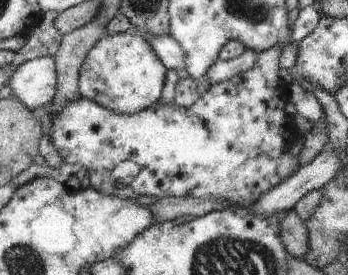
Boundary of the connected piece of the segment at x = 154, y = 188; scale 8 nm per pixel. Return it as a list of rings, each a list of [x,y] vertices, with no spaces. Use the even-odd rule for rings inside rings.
[[[274,47],[274,48],[268,48],[268,50],[266,50],[266,51],[264,51],[264,52],[261,52],[261,53],[258,53],[258,54],[257,54],[257,58],[256,58],[256,64],[254,64],[254,66],[252,66],[252,68],[250,68],[250,70],[247,70],[247,71],[246,71],[246,72],[244,72],[244,74],[238,74],[238,76],[233,76],[233,77],[232,77],[232,78],[230,78],[230,80],[226,80],[226,82],[220,82],[220,84],[212,84],[212,86],[209,86],[209,88],[208,88],[208,90],[206,90],[206,92],[205,92],[205,93],[203,93],[203,94],[202,94],[202,96],[199,96],[199,98],[198,98],[198,100],[196,100],[196,102],[195,102],[195,103],[194,103],[194,104],[192,104],[192,106],[190,106],[190,108],[182,108],[182,107],[180,107],[180,106],[178,106],[178,105],[176,105],[176,104],[175,104],[175,103],[173,103],[173,104],[163,104],[163,102],[162,102],[162,101],[161,101],[161,100],[158,100],[158,102],[156,102],[156,104],[154,104],[154,105],[153,105],[153,106],[152,106],[152,107],[151,107],[151,108],[146,108],[146,110],[142,110],[142,112],[138,112],[138,114],[133,114],[133,115],[129,115],[129,114],[120,114],[120,113],[117,113],[117,112],[114,112],[114,111],[112,111],[112,110],[108,110],[108,109],[107,109],[107,108],[104,108],[104,106],[100,106],[100,104],[98,104],[98,103],[97,103],[97,102],[94,102],[94,101],[93,101],[93,100],[88,100],[88,99],[86,99],[86,98],[84,98],[84,97],[82,97],[82,96],[81,96],[81,97],[80,97],[80,98],[78,98],[78,100],[72,100],[72,102],[68,102],[68,104],[66,104],[66,106],[64,106],[64,108],[62,108],[62,112],[58,112],[58,114],[56,114],[56,115],[54,115],[54,116],[52,116],[52,134],[51,134],[51,135],[50,135],[50,137],[51,137],[51,138],[52,138],[52,144],[54,144],[54,148],[56,148],[56,151],[57,151],[57,152],[58,152],[58,153],[59,153],[59,154],[60,154],[60,156],[61,156],[61,158],[62,158],[62,160],[63,160],[63,161],[64,161],[64,163],[66,163],[66,164],[80,164],[80,166],[82,166],[82,167],[84,167],[84,168],[86,168],[86,175],[88,175],[88,178],[89,178],[89,179],[90,179],[90,184],[91,184],[91,185],[90,185],[90,186],[92,186],[92,187],[93,187],[93,188],[94,188],[94,189],[96,189],[96,190],[98,190],[98,192],[101,192],[101,193],[102,193],[102,194],[105,194],[105,195],[114,195],[114,196],[117,196],[117,197],[120,197],[120,198],[123,198],[123,199],[136,199],[136,198],[137,198],[137,196],[142,196],[142,194],[144,194],[144,195],[146,195],[146,196],[154,196],[154,197],[156,197],[156,198],[158,198],[158,199],[160,199],[160,198],[164,198],[164,197],[178,197],[178,198],[211,198],[211,199],[214,199],[214,200],[222,200],[222,202],[227,202],[227,204],[228,204],[228,205],[230,205],[230,206],[231,206],[231,207],[235,207],[235,208],[237,208],[237,209],[238,209],[238,210],[239,210],[239,209],[241,209],[241,208],[247,208],[247,209],[249,209],[249,208],[250,208],[250,206],[252,206],[252,204],[254,204],[254,202],[256,202],[256,200],[258,200],[258,198],[260,198],[260,196],[262,196],[262,195],[263,195],[263,194],[266,194],[266,192],[268,192],[268,191],[269,191],[269,190],[272,190],[272,188],[274,188],[274,186],[278,186],[278,184],[280,184],[280,182],[282,182],[282,181],[283,181],[283,180],[286,180],[286,178],[288,178],[288,177],[289,177],[289,176],[292,176],[292,174],[294,174],[294,173],[295,173],[295,172],[298,172],[298,169],[299,169],[299,168],[300,168],[300,167],[301,167],[301,164],[300,164],[300,163],[299,163],[299,157],[296,157],[296,156],[294,156],[294,155],[292,155],[292,154],[291,154],[291,153],[290,153],[290,148],[292,148],[292,145],[293,145],[293,144],[294,144],[294,142],[295,142],[295,139],[296,139],[296,137],[299,137],[299,134],[298,134],[298,133],[297,133],[297,130],[296,130],[296,127],[295,127],[295,126],[294,126],[294,125],[293,125],[293,124],[292,124],[292,121],[291,121],[291,117],[290,117],[290,116],[288,116],[288,115],[287,115],[287,114],[286,114],[286,112],[285,112],[285,111],[284,111],[284,107],[285,107],[285,106],[286,106],[286,103],[287,103],[287,102],[289,102],[289,85],[288,85],[288,84],[287,84],[287,82],[286,82],[286,81],[284,81],[284,79],[282,79],[282,78],[280,78],[280,76],[279,76],[279,74],[278,74],[278,72],[279,72],[279,70],[280,70],[280,53],[281,53],[281,49],[280,49],[280,48],[276,48],[276,47]],[[126,160],[130,160],[130,162],[134,162],[134,164],[136,164],[136,166],[140,166],[140,168],[138,168],[138,170],[136,170],[136,174],[134,174],[134,176],[132,176],[132,182],[130,182],[130,185],[129,185],[129,186],[128,186],[128,187],[126,187],[126,188],[117,188],[117,187],[115,187],[115,186],[114,186],[114,182],[113,182],[113,181],[112,181],[112,180],[110,180],[110,174],[111,174],[111,172],[112,172],[112,170],[114,170],[114,168],[116,168],[116,166],[118,166],[118,164],[120,164],[120,162],[126,162]]]

